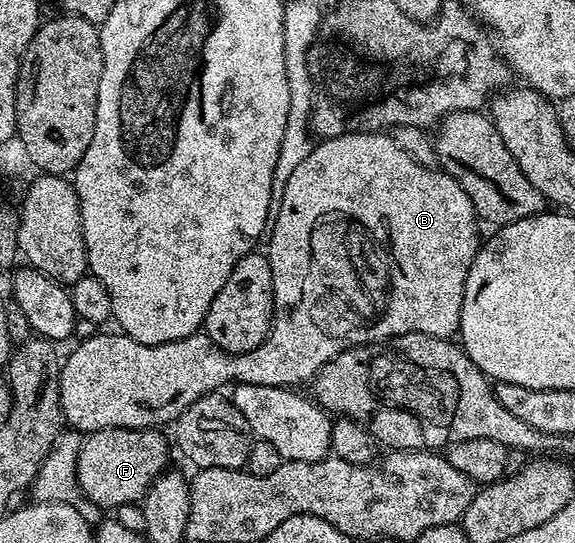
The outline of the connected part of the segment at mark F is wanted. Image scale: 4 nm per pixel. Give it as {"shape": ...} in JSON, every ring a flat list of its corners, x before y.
{"shape":[[159,428,155,429,103,429,97,433,89,433,83,438,83,445,80,454,77,456,77,481,80,484,80,492,87,500,103,507,105,510,114,511,119,505,127,505,129,503,143,502,144,496,147,495,149,487,157,481,158,478,169,468,168,465,168,445,170,449,170,441,163,437]]}

